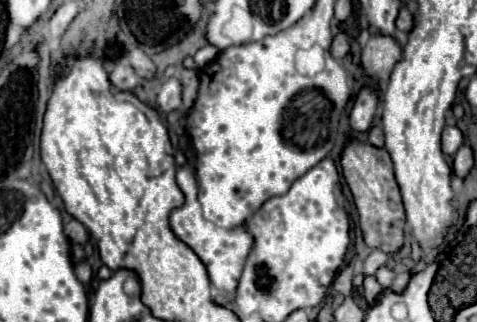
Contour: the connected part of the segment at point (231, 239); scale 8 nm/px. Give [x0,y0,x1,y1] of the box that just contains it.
[170,168,250,292]

